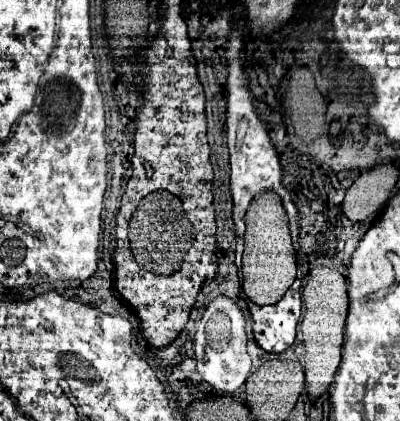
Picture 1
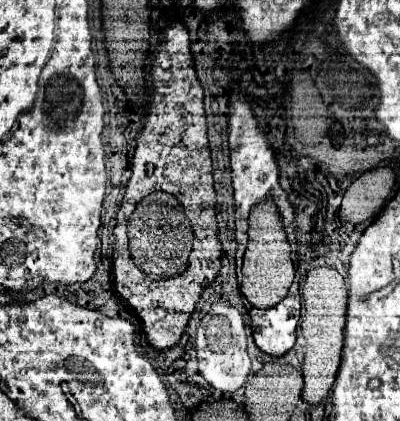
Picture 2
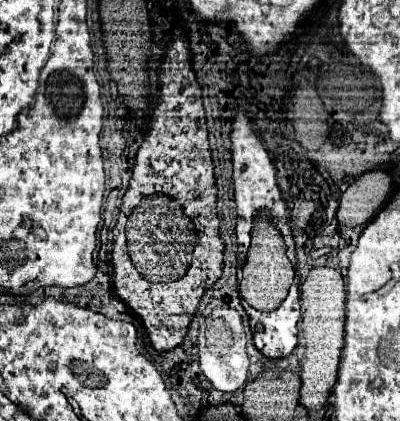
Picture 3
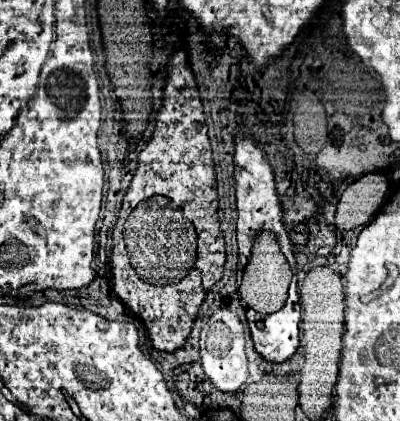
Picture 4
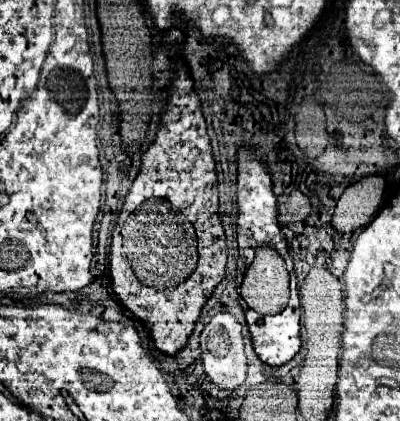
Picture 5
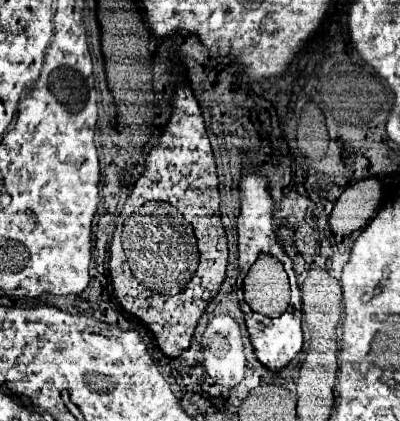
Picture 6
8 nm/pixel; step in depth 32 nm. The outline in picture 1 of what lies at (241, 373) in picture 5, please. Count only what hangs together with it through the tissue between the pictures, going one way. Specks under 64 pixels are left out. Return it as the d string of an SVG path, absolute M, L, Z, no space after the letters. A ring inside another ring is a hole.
M218 296L206 308L200 330L194 336L194 350L200 376L220 392L238 390L250 374L250 356L246 352L246 318L242 310L226 296Z

